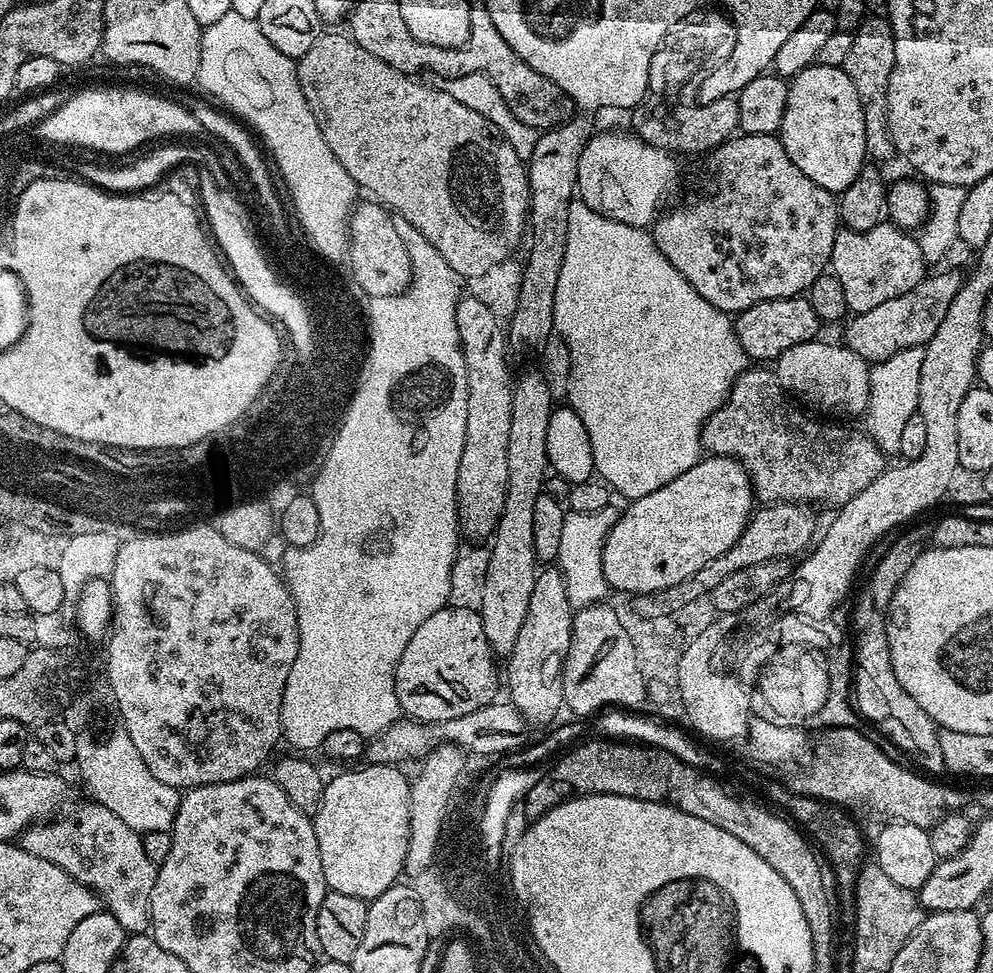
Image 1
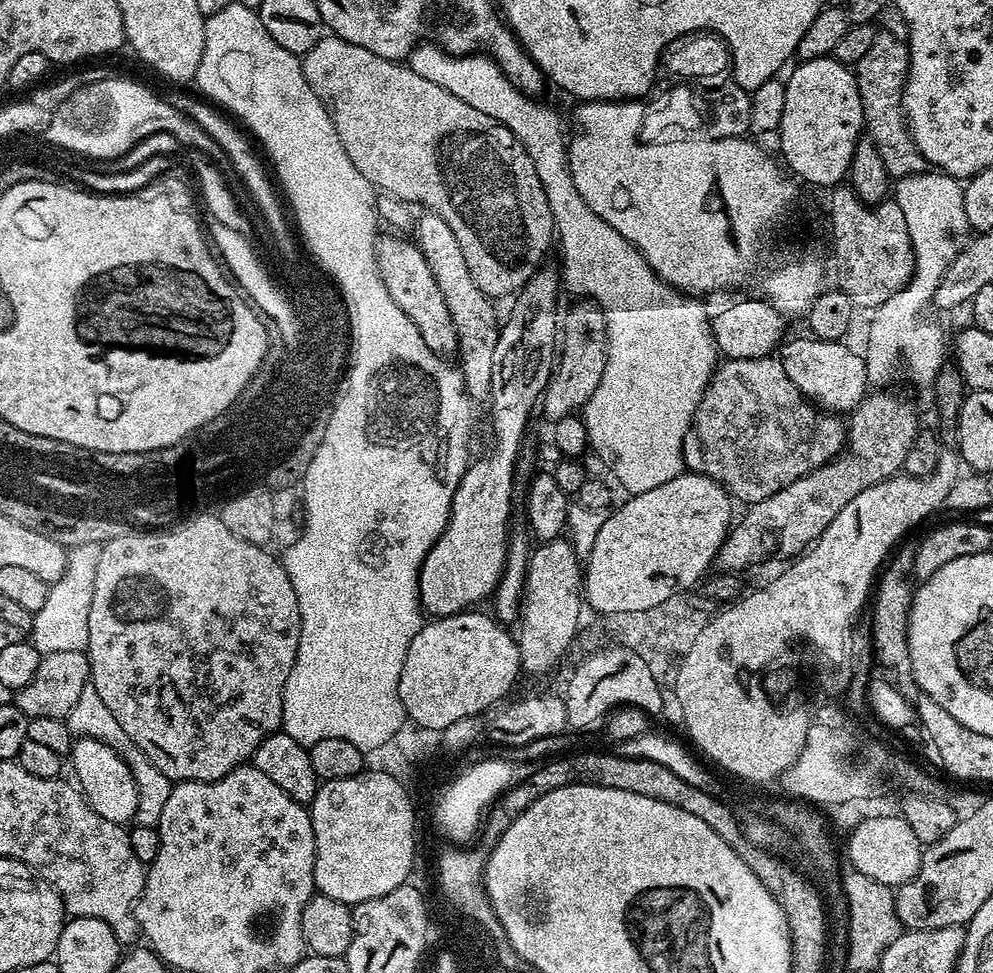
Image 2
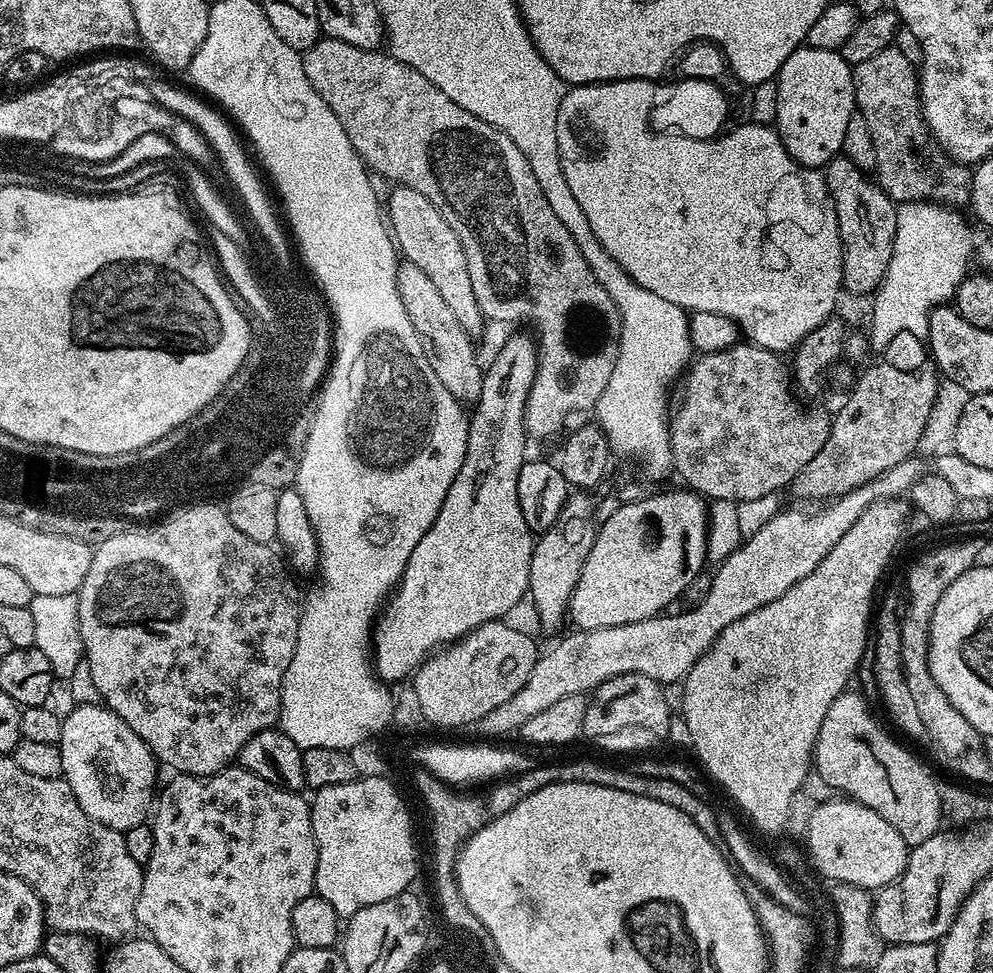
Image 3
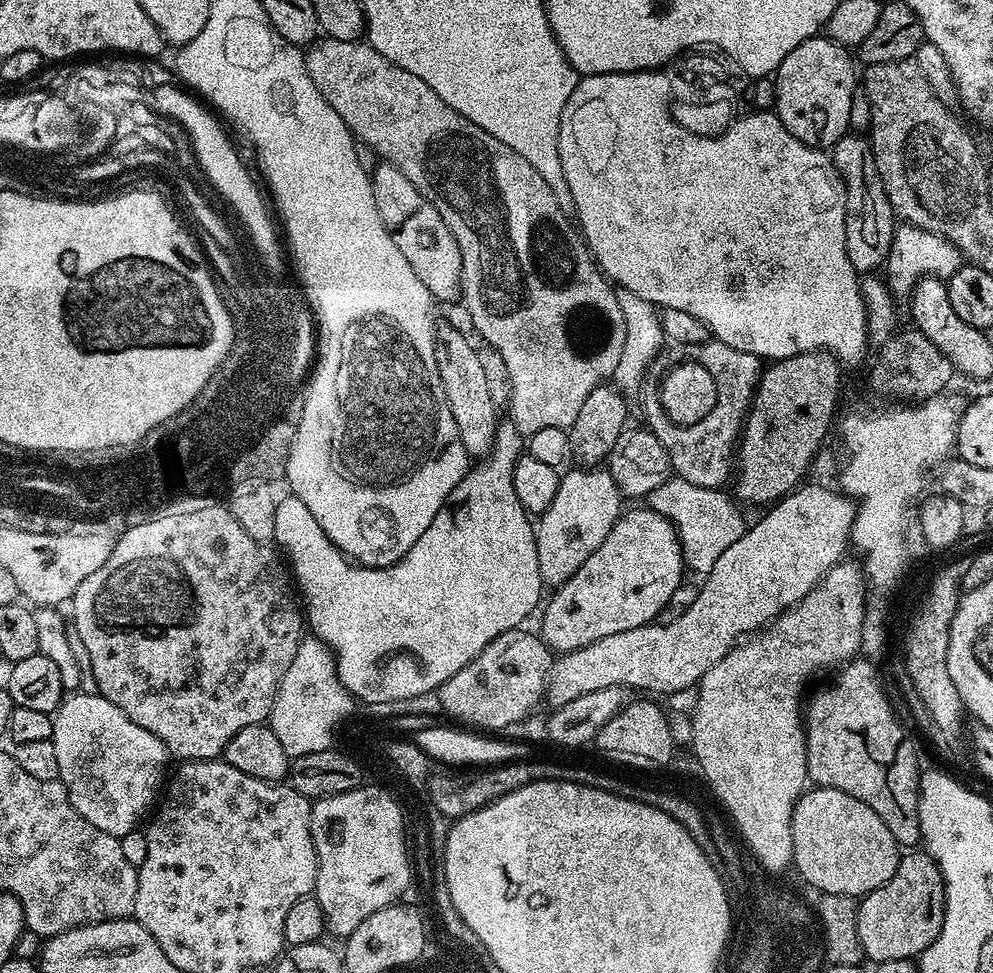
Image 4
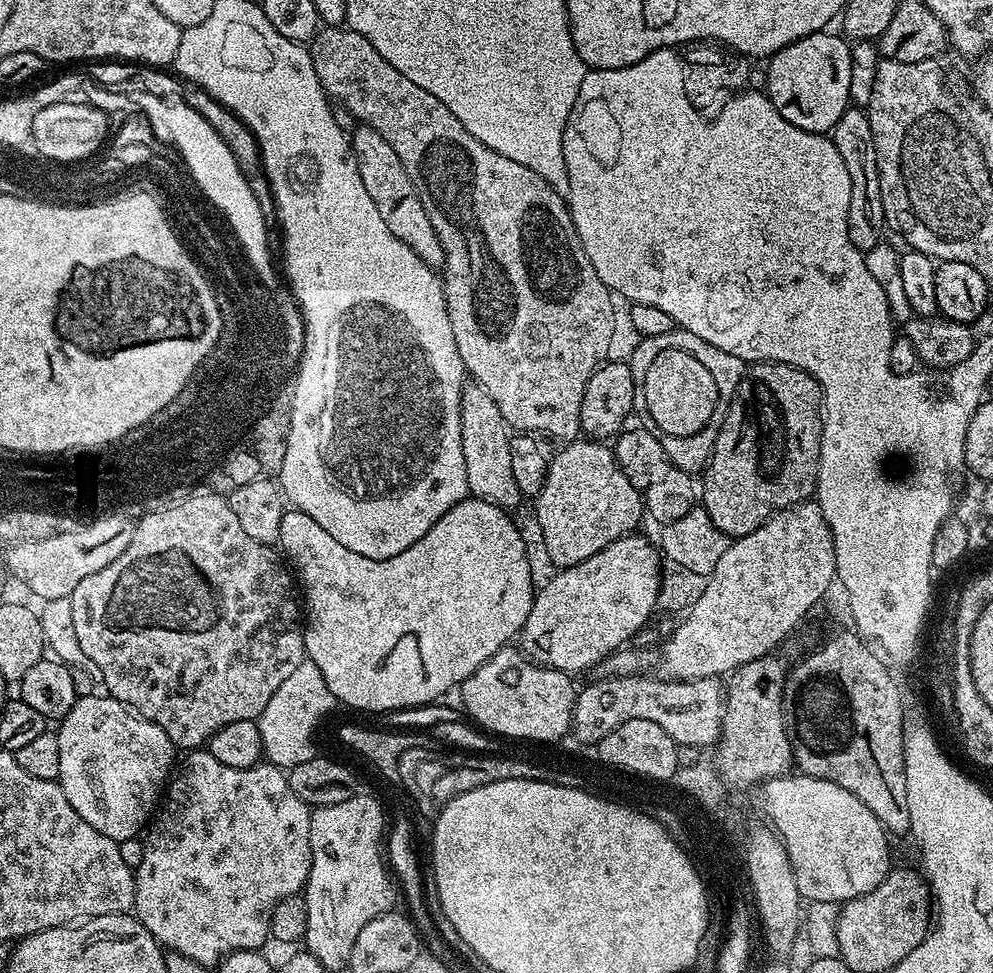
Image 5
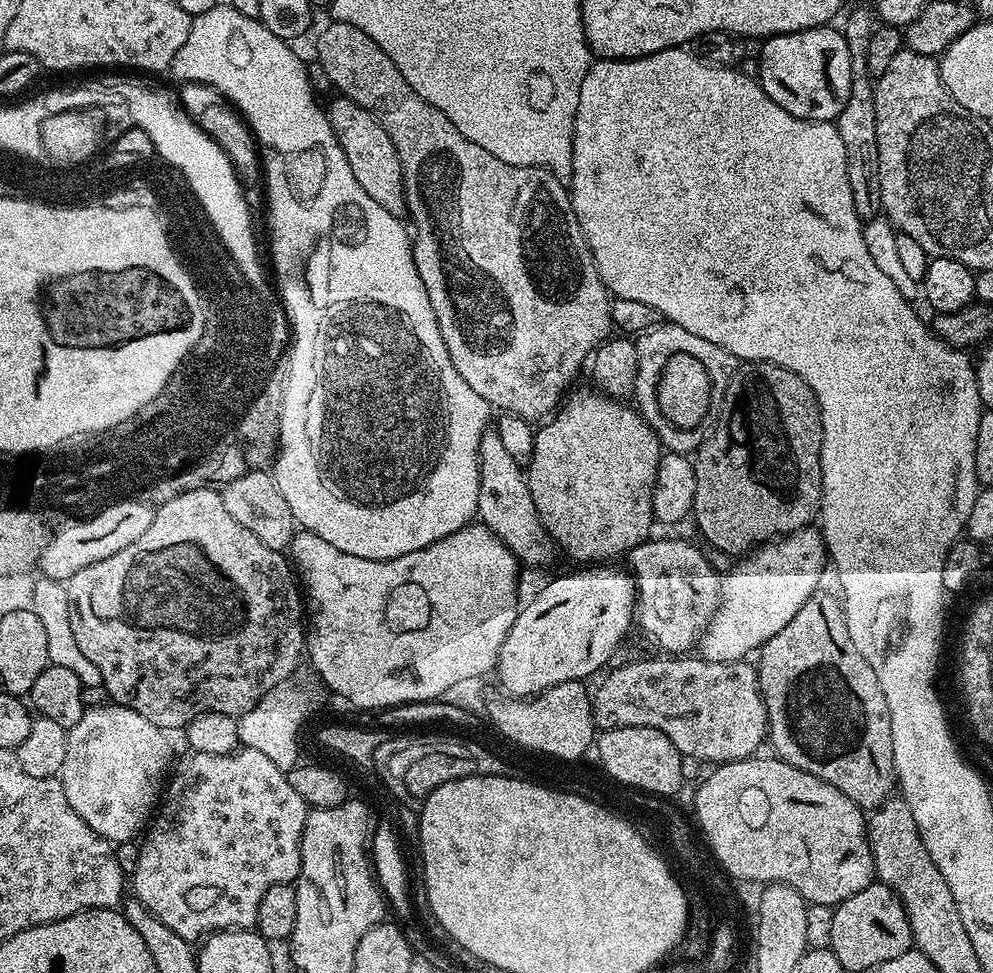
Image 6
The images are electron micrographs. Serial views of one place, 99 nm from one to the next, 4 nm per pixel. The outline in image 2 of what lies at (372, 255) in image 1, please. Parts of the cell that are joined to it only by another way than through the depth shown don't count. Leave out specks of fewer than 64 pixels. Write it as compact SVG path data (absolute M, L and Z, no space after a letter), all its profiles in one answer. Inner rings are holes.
M381 235L376 249L376 266L380 275L380 284L392 300L402 316L410 318L412 327L419 332L422 342L430 346L430 350L448 358L457 351L456 331L450 318L450 310L446 310L446 298L442 298L442 290L438 290L438 282L434 282L434 274L430 266L426 266L426 258L422 250L417 248L411 239L399 240L399 235Z

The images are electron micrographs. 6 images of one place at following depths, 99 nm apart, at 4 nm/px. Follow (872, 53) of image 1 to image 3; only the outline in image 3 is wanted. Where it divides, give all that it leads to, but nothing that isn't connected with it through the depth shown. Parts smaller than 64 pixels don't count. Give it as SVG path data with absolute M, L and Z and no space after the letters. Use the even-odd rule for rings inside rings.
M896 47L878 50L866 58L866 62L858 62L852 69L854 94L858 115L866 118L866 126L870 126L870 134L874 138L874 154L876 155L875 179L893 202L932 201L935 204L949 206L967 205L972 199L972 172L969 165L960 164L952 159L939 144L924 120L924 111L920 109L920 82L917 65L906 61L905 55Z

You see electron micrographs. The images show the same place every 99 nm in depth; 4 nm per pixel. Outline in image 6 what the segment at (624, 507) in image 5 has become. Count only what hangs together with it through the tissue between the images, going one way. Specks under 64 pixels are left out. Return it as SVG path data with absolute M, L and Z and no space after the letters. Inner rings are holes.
M588 387L589 389L578 388L569 391L555 415L547 422L541 423L535 429L534 450L532 451L530 462L526 466L526 475L528 477L528 485L530 486L530 498L534 498L534 510L538 510L540 521L544 523L544 529L563 551L565 548L574 559L584 560L580 562L612 562L615 561L612 560L615 556L621 555L620 557L623 557L625 554L631 552L634 546L643 544L645 540L649 539L651 532L648 531L651 530L652 526L654 527L651 498L652 491L655 488L656 468L662 455L662 445L659 438L654 434L654 430L645 422L643 416L640 415L635 407L629 406L627 408L624 405L627 403L606 396L603 392L593 390L591 387Z

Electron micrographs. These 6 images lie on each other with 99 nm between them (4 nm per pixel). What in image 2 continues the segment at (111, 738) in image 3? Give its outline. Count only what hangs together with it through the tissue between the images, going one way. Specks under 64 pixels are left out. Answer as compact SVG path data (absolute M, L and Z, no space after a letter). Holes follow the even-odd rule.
M81 736L72 745L70 761L76 771L75 783L88 800L88 804L102 818L115 824L127 825L136 815L139 790L130 766L115 748L90 736Z

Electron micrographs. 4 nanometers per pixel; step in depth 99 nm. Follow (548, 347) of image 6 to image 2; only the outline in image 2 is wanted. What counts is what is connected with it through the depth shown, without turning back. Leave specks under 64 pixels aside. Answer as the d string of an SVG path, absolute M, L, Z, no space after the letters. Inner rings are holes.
M331 34L321 35L320 41L309 52L303 53L302 63L304 77L310 90L314 90L314 94L318 94L322 106L330 114L334 130L350 158L350 162L354 162L358 174L362 174L362 178L369 180L373 189L397 196L411 206L425 204L423 207L427 211L438 214L442 218L442 222L446 222L446 226L450 226L450 230L454 230L454 238L458 238L458 246L462 246L462 255L466 258L466 266L469 268L475 284L478 285L478 290L482 290L482 294L486 294L489 298L497 298L496 296L509 295L508 297L511 297L519 292L521 286L535 274L536 269L547 261L544 259L547 258L551 248L553 251L554 237L556 236L556 223L550 214L550 202L546 202L546 190L542 190L542 182L538 182L538 170L534 170L534 162L530 162L530 154L526 154L522 142L518 142L506 126L502 126L494 118L482 114L482 110L474 110L474 106L462 102L462 98L454 98L454 94L450 94L450 90L442 90L442 86L438 86L435 82L429 82L419 74L414 74L414 70L408 67L407 63L378 58L378 54L370 54L370 50L362 50L362 46L354 46L354 42L346 42ZM576 302L576 305L565 311L562 316L562 351L555 365L552 381L542 397L542 412L548 422L561 420L563 416L571 416L577 410L583 409L584 403L598 390L598 382L602 382L602 370L606 370L606 358L608 357L608 323L597 304L591 302Z

